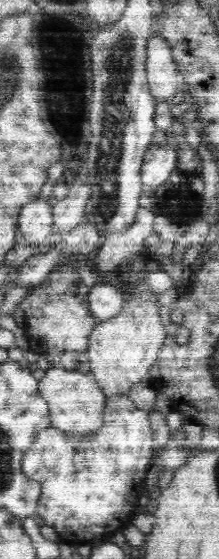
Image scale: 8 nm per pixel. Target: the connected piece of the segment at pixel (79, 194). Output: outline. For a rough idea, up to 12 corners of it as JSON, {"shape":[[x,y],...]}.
{"shape":[[90,180],[71,181],[52,206],[54,232],[72,231],[86,215]]}

